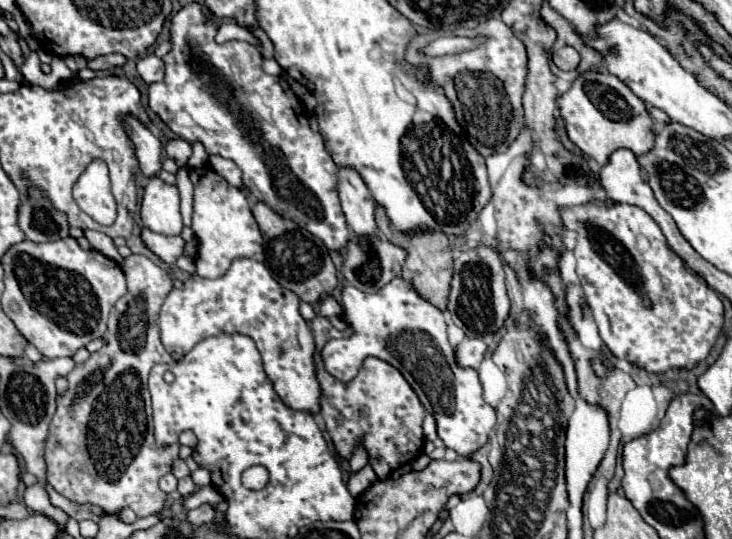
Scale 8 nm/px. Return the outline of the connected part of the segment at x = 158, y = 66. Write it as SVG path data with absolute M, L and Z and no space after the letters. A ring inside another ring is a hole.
M145 55L137 61L137 73L147 85L157 83L163 79L163 61L155 55Z

